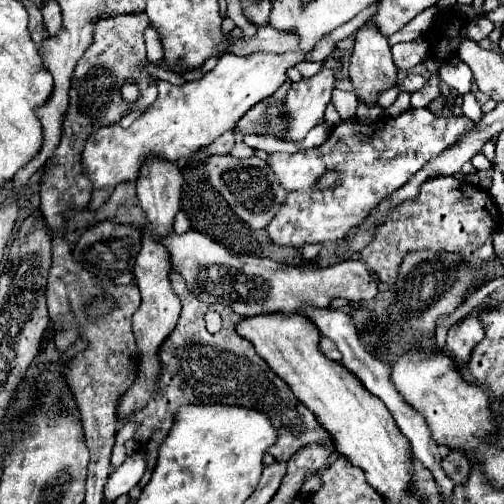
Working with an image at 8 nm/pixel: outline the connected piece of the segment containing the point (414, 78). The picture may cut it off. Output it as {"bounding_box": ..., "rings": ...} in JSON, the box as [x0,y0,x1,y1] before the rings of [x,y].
{"bounding_box":[397,73,425,93],"rings":[[[407,73],[405,75],[405,79],[403,79],[403,83],[401,85],[397,85],[401,91],[407,91],[407,93],[415,93],[415,91],[419,91],[419,89],[423,89],[425,87],[425,79],[421,77],[421,75],[415,75],[415,73]]]}

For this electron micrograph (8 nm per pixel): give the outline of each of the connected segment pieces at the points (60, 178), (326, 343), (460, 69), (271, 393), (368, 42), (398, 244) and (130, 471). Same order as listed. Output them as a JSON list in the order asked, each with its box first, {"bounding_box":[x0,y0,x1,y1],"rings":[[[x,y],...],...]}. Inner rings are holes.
[{"bounding_box":[41,15,157,231],"rings":[[[119,15],[103,23],[103,47],[89,47],[81,59],[81,65],[75,67],[69,91],[69,109],[63,119],[63,137],[55,155],[45,163],[41,177],[41,211],[47,219],[47,225],[53,231],[63,229],[63,213],[71,209],[83,209],[91,201],[91,179],[83,173],[81,153],[83,145],[101,127],[119,123],[129,111],[147,109],[157,99],[157,81],[145,69],[139,69],[147,63],[145,39],[143,33],[149,27],[149,17],[139,15]],[[125,83],[135,83],[139,87],[139,97],[133,103],[125,103],[121,97],[121,87]]]},{"bounding_box":[321,337,341,361],"rings":[[[321,337],[321,351],[323,351],[329,359],[333,359],[333,361],[341,361],[339,349],[337,349],[335,343],[333,343],[331,339],[327,339],[327,337]]]},{"bounding_box":[441,61,473,99],"rings":[[[459,61],[457,65],[445,63],[445,67],[441,67],[441,79],[451,85],[453,97],[461,99],[471,89],[473,73],[471,73],[471,69],[469,69],[469,65],[465,61]]]},{"bounding_box":[125,273,327,471],"rings":[[[171,273],[171,287],[175,287],[175,293],[179,293],[183,309],[175,331],[171,331],[171,335],[163,341],[159,349],[161,375],[157,381],[157,389],[151,401],[143,409],[125,417],[125,423],[129,421],[137,423],[135,441],[139,443],[139,451],[147,453],[149,471],[155,467],[157,449],[169,435],[177,409],[185,403],[195,403],[195,405],[227,403],[267,413],[275,429],[279,431],[279,441],[273,447],[269,447],[269,453],[281,463],[287,463],[303,445],[323,441],[323,437],[327,437],[327,431],[319,425],[315,415],[303,403],[299,403],[299,399],[291,393],[289,385],[271,371],[271,367],[255,353],[253,345],[247,339],[235,333],[235,323],[241,317],[233,309],[221,303],[211,305],[211,309],[219,311],[223,319],[221,331],[211,335],[209,331],[205,331],[205,321],[203,321],[203,315],[209,309],[209,305],[199,301],[187,289],[179,273]]]},{"bounding_box":[349,25,397,105],"rings":[[[365,25],[357,31],[355,39],[355,49],[351,55],[351,67],[349,67],[349,81],[355,87],[357,99],[365,105],[377,105],[377,99],[383,91],[395,87],[395,77],[397,77],[397,67],[391,59],[389,43],[387,37],[383,37],[375,25]]]},{"bounding_box":[359,176,499,285],"rings":[[[439,176],[425,181],[416,199],[397,205],[383,219],[383,223],[373,233],[371,243],[359,255],[379,277],[379,281],[387,285],[397,281],[399,265],[411,251],[427,249],[433,253],[459,253],[471,269],[477,270],[482,263],[495,257],[493,231],[499,227],[499,207],[485,189],[453,176]]]},{"bounding_box":[103,453,145,503],"rings":[[[143,453],[129,455],[127,461],[109,475],[103,491],[105,495],[103,501],[113,503],[117,497],[127,495],[139,483],[143,473],[145,473],[145,455]]]}]

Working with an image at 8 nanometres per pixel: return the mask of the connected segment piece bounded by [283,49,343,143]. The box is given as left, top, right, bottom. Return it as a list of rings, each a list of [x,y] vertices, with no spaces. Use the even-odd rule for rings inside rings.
[[[333,49],[333,53],[323,61],[323,67],[319,73],[315,73],[313,77],[309,79],[301,79],[297,83],[291,85],[289,93],[287,93],[287,99],[285,99],[285,107],[287,107],[287,135],[283,141],[303,141],[305,135],[323,121],[323,113],[325,113],[325,107],[329,105],[331,101],[331,91],[335,89],[335,79],[337,79],[337,73],[341,71],[341,49]]]

